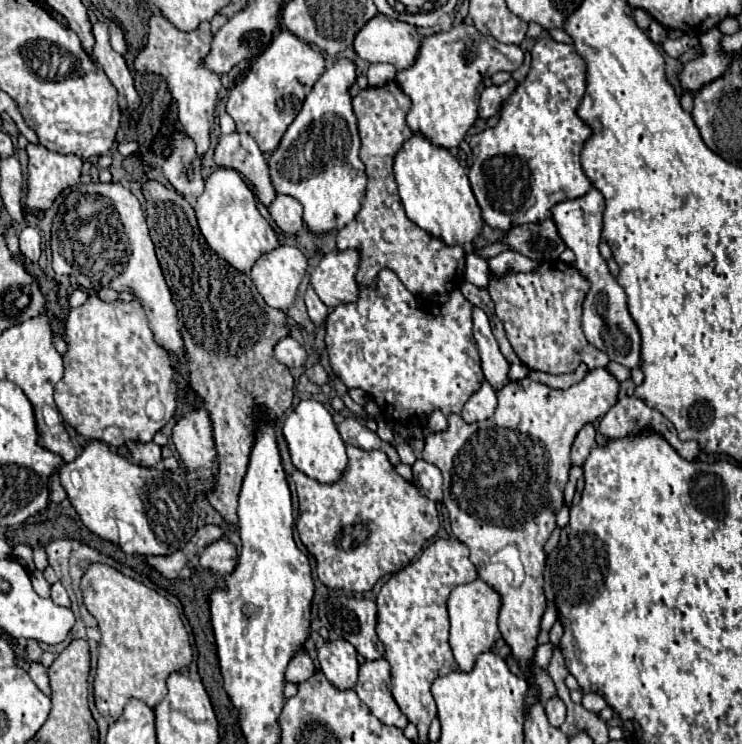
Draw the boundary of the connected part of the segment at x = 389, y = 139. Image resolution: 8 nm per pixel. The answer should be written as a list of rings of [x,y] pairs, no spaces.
[[[388,81],[382,87],[366,87],[360,89],[356,93],[356,97],[352,99],[352,107],[354,113],[358,117],[358,133],[360,133],[360,141],[362,141],[362,151],[360,151],[360,159],[366,165],[366,175],[368,175],[368,189],[366,189],[366,197],[362,201],[362,209],[358,211],[358,215],[354,217],[354,221],[350,221],[344,229],[338,231],[336,243],[338,249],[358,249],[360,251],[360,269],[356,273],[356,281],[364,287],[374,287],[378,271],[380,269],[390,269],[398,275],[398,279],[406,285],[406,289],[412,295],[432,295],[432,293],[450,293],[454,289],[458,289],[464,283],[464,249],[460,245],[446,245],[440,239],[434,239],[430,233],[426,233],[424,229],[420,229],[416,223],[412,223],[402,207],[398,189],[396,189],[396,181],[394,181],[394,155],[400,151],[400,147],[404,145],[404,141],[408,141],[412,137],[412,131],[406,125],[406,113],[410,109],[410,97],[400,89],[400,85],[396,81]]]

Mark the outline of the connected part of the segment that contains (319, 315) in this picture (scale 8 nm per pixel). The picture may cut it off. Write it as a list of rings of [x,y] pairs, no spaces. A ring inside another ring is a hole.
[[[308,287],[306,295],[304,295],[304,301],[306,301],[306,307],[308,307],[308,315],[310,319],[314,321],[314,325],[324,325],[326,317],[328,317],[328,307],[320,301],[320,297],[316,295],[316,291],[312,287]]]

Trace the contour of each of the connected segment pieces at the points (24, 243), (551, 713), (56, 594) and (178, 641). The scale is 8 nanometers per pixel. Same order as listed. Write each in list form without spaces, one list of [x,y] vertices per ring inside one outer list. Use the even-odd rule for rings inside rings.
[[[24,227],[20,231],[20,251],[30,261],[38,261],[42,249],[40,249],[40,233],[34,227]]]
[[[554,697],[554,699],[546,701],[544,707],[546,707],[546,715],[548,715],[550,725],[560,727],[564,723],[564,719],[566,719],[566,705],[558,697]]]
[[[56,581],[56,583],[52,585],[52,601],[54,601],[56,605],[70,607],[70,597],[68,597],[68,593],[66,593],[66,589],[62,587],[60,581]]]
[[[102,563],[88,567],[82,577],[82,593],[88,611],[98,619],[102,631],[94,677],[96,709],[112,721],[122,717],[124,705],[132,697],[154,709],[166,695],[168,675],[186,671],[192,661],[192,647],[176,605],[154,589]]]

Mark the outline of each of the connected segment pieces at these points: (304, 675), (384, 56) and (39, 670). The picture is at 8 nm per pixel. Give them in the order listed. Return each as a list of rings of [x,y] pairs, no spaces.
[[[300,649],[288,663],[288,669],[286,669],[286,681],[292,681],[292,683],[302,683],[306,681],[312,673],[314,673],[314,663],[308,655],[306,649]]]
[[[378,13],[374,19],[370,19],[358,33],[358,37],[354,39],[354,49],[356,53],[370,61],[370,63],[392,63],[396,67],[396,71],[404,71],[410,65],[414,65],[416,57],[418,57],[418,49],[420,49],[422,37],[418,35],[414,25],[402,23],[402,21],[394,21],[382,13]]]
[[[30,663],[30,677],[32,677],[32,681],[36,683],[36,687],[42,691],[42,693],[46,693],[46,695],[51,694],[50,683],[48,683],[48,671],[46,671],[46,667],[44,665],[40,665],[40,663]]]

